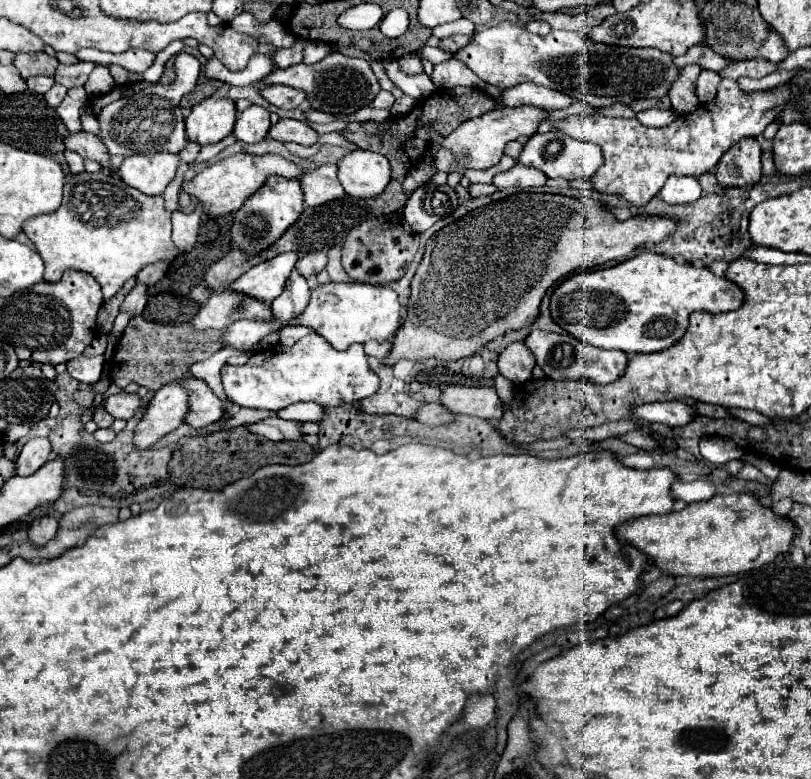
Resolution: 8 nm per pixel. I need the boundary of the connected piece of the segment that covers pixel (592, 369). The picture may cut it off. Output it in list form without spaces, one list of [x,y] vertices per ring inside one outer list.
[[[532,330],[526,338],[526,346],[536,358],[536,364],[552,380],[586,380],[592,384],[610,384],[626,370],[626,354],[620,350],[602,350],[572,338],[570,334],[550,334],[542,330]]]

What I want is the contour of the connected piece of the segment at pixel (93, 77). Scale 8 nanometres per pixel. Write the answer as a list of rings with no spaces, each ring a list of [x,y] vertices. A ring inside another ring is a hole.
[[[96,66],[84,84],[88,98],[96,94],[106,94],[106,90],[112,90],[112,86],[114,86],[114,80],[108,72],[108,66]]]

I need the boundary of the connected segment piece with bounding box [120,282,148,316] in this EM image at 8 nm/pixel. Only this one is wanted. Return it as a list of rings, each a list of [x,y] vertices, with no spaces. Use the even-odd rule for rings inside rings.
[[[138,282],[138,284],[130,290],[130,294],[124,298],[124,304],[122,304],[120,310],[128,310],[128,312],[132,312],[134,316],[136,316],[136,314],[142,314],[144,306],[146,306],[146,300],[148,300],[146,284]]]

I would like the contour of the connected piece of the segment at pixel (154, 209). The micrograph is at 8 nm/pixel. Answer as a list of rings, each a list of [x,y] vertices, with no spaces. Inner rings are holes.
[[[100,170],[94,174],[90,172],[72,174],[64,184],[62,206],[50,214],[28,218],[22,224],[22,230],[44,260],[46,282],[58,282],[66,270],[82,270],[98,280],[104,298],[108,300],[124,286],[128,278],[136,276],[144,266],[162,260],[172,260],[178,254],[178,248],[172,244],[170,238],[172,234],[170,216],[172,214],[164,208],[162,196],[146,196],[136,188],[124,184],[118,174],[112,178],[112,174],[104,174],[104,170]]]

